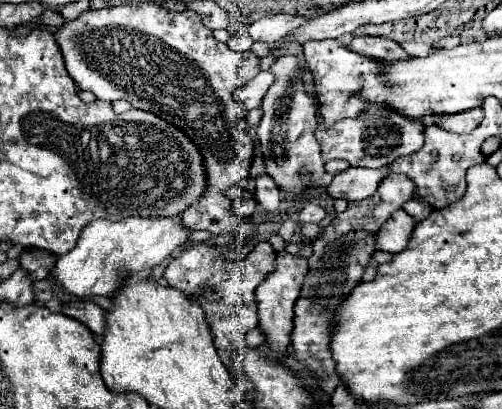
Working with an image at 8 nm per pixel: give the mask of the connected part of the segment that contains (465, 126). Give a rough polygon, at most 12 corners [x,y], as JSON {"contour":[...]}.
{"contour":[[481,109],[425,117],[451,133],[471,133],[483,119]]}

